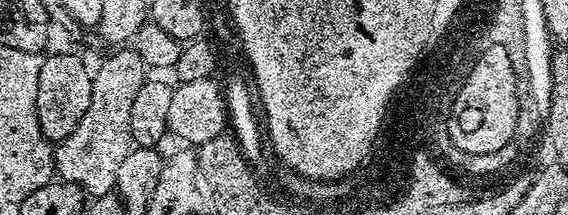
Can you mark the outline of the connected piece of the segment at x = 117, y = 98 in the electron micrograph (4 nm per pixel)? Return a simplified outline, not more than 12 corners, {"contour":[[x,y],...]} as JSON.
{"contour":[[135,47],[92,74],[90,107],[54,149],[59,180],[113,192],[146,80]]}

